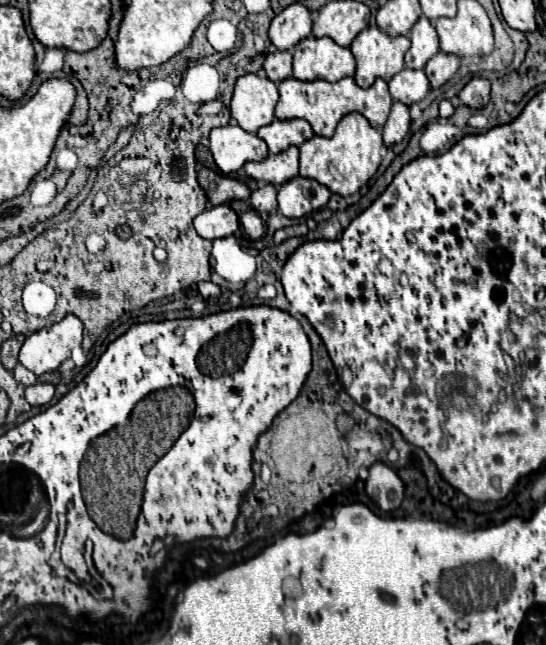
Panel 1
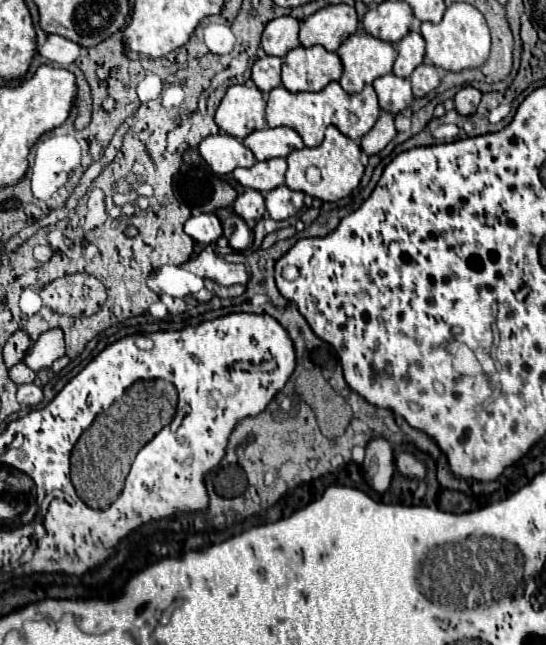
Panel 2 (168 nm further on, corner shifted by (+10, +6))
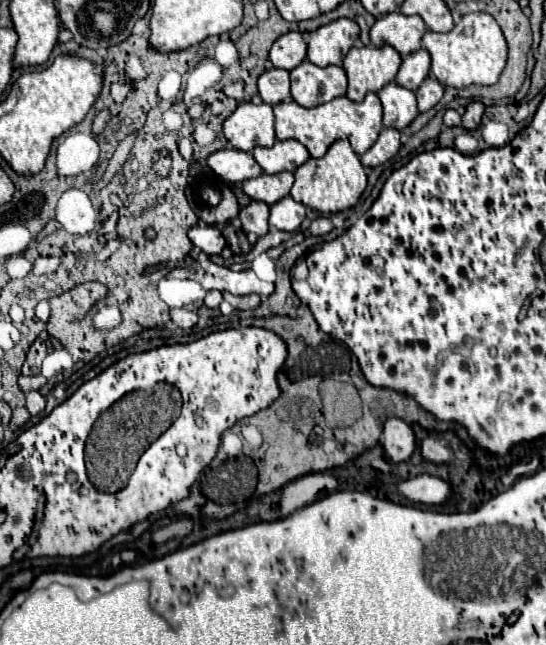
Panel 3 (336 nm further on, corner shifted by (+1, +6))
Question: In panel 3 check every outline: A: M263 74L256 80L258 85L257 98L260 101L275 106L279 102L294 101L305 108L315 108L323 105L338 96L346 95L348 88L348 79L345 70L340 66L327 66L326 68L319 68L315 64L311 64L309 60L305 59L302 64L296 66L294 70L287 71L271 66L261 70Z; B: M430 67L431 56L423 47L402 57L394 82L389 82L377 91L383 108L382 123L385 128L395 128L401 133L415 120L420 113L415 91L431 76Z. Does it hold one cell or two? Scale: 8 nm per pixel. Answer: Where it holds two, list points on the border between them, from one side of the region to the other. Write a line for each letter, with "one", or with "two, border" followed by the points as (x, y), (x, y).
A: two, border (290, 71), (289, 92), (292, 100)
B: two, border (394, 81), (404, 87), (414, 91)

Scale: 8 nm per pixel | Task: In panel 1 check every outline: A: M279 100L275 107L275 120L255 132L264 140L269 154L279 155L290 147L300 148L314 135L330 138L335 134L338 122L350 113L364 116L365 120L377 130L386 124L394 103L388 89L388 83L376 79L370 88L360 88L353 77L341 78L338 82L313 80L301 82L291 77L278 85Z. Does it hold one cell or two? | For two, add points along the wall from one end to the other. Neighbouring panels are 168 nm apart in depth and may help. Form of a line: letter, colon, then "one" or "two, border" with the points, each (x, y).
A: two, border (275, 119), (304, 119), (314, 134)

